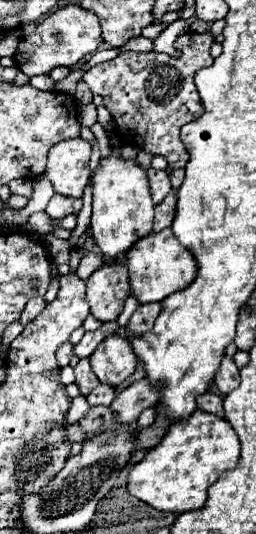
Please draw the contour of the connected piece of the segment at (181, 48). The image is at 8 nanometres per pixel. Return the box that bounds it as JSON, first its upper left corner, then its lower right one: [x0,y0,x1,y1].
[84,31,214,169]

